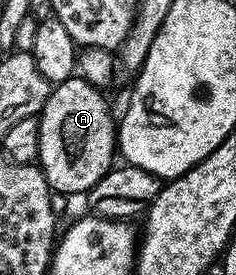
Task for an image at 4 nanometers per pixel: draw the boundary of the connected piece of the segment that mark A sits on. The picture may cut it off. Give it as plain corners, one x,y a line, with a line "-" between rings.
77,74
50,89
50,97
38,116
40,154
37,163
55,193
85,194
115,163
116,116
110,113
110,104
102,96
105,96
103,89
94,88

